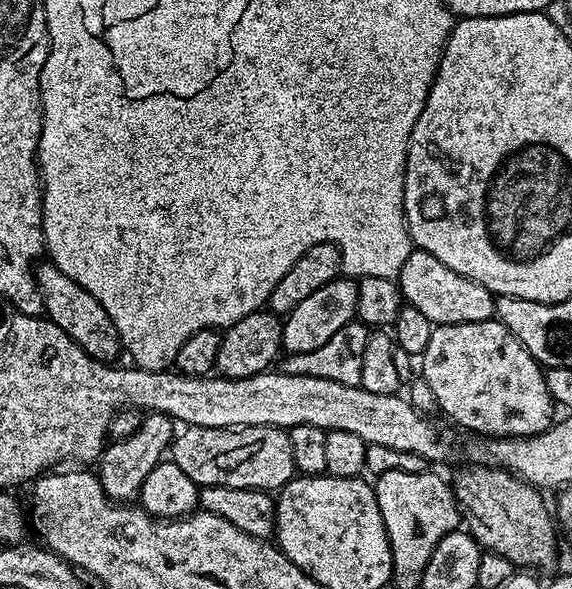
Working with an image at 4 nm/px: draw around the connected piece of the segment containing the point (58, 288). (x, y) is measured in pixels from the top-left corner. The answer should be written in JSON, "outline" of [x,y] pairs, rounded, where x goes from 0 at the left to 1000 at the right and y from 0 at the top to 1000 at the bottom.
{"outline":[[[73,443],[63,453],[61,470],[72,518],[86,545],[110,557],[110,564],[117,564],[117,570],[124,570],[124,577],[138,584],[138,591],[145,591],[145,598],[157,601],[168,615],[203,616],[205,599],[210,603],[215,589],[205,570],[201,550],[194,550],[194,537],[180,530],[173,509],[166,509],[159,496],[131,482],[131,475],[124,475],[124,469],[117,469],[101,452],[94,452],[91,443]]]}

